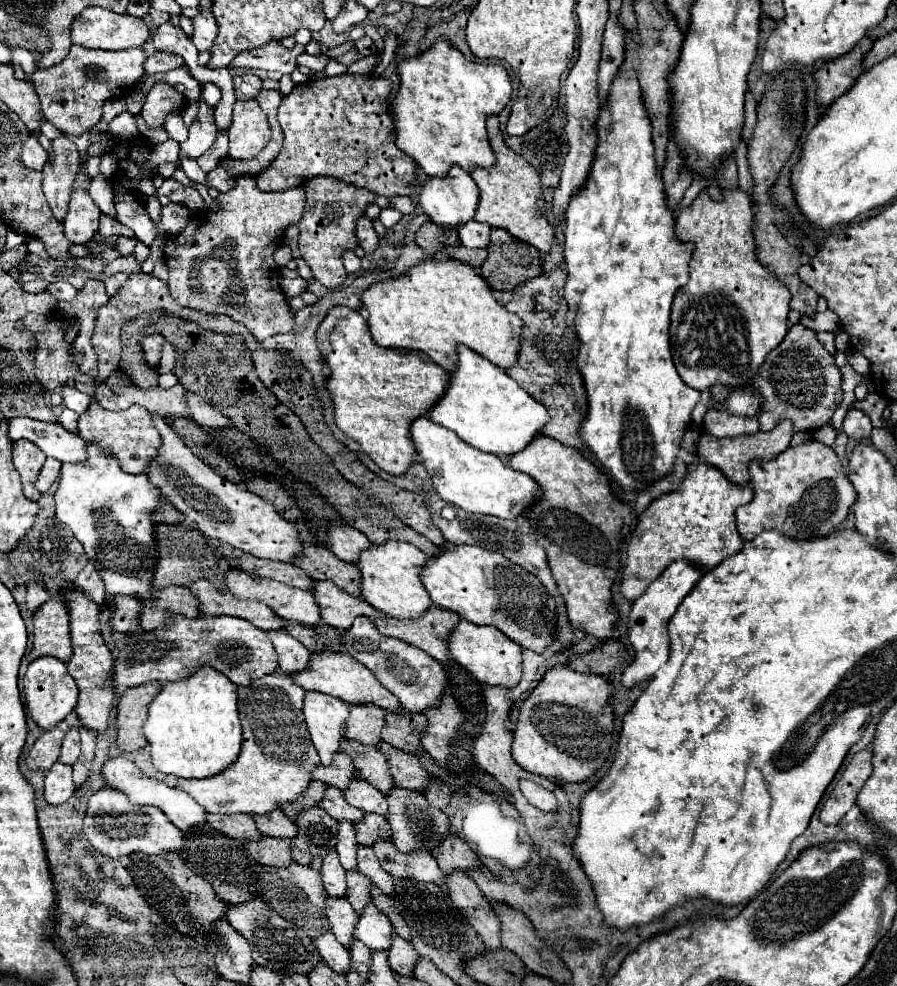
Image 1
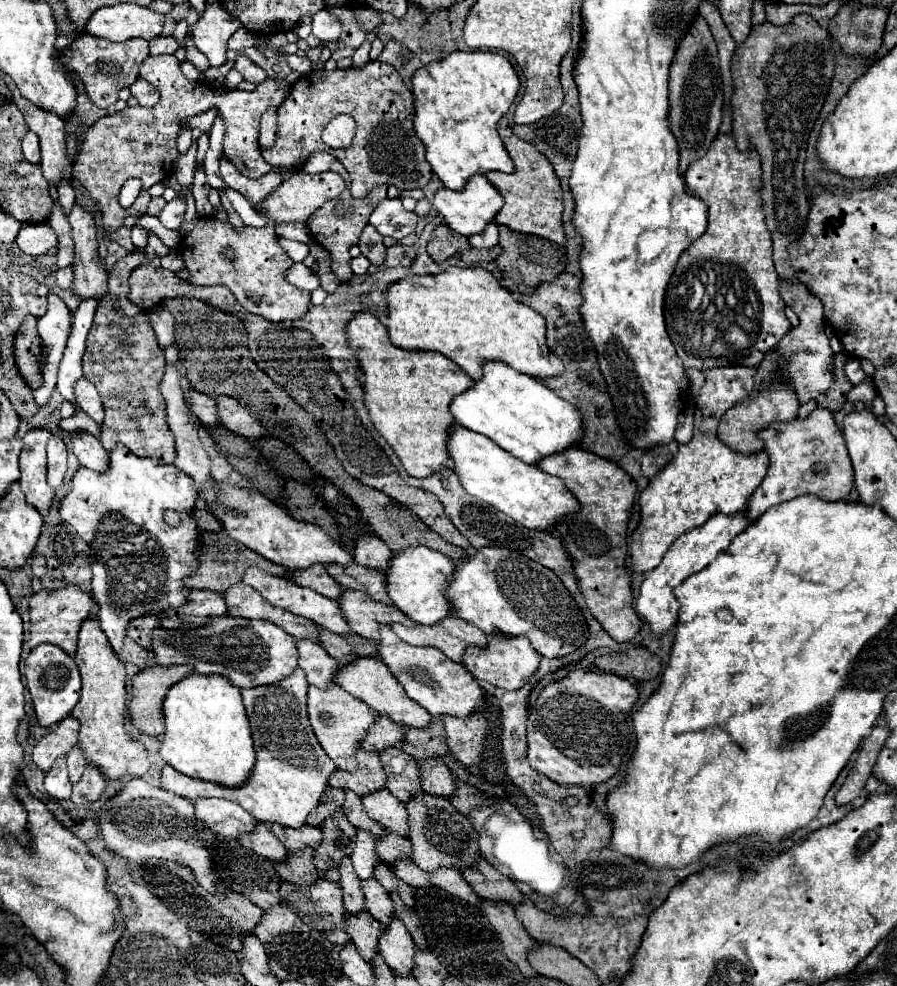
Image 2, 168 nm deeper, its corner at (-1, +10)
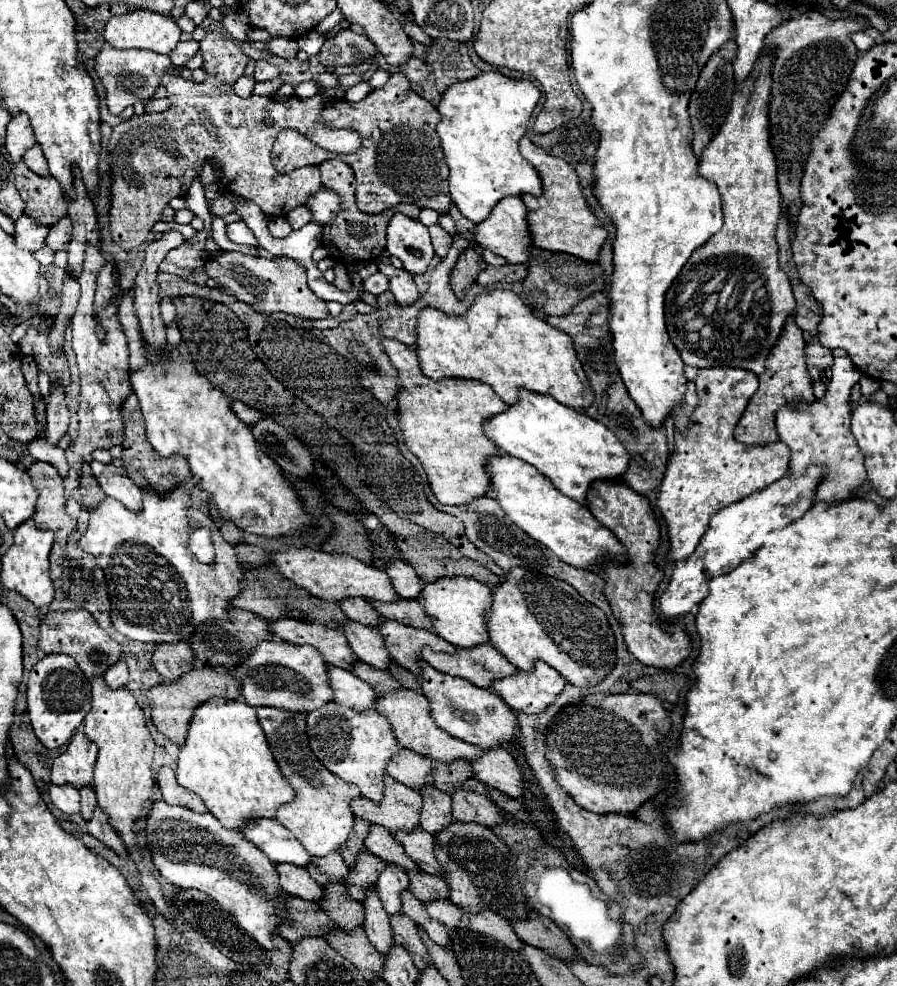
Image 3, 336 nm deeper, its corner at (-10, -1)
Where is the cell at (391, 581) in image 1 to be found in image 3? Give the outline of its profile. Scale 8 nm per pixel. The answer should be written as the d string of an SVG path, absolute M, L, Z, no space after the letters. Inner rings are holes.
M440 577L438 581L424 583L418 599L424 605L424 611L428 613L430 621L432 621L432 631L436 635L440 635L442 639L446 639L448 643L452 643L456 647L474 647L474 645L488 641L486 621L484 621L484 609L490 605L490 587L488 585L484 585L476 579L470 579L470 577Z

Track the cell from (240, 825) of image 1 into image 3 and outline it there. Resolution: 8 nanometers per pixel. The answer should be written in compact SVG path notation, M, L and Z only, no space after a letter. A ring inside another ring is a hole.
M274 863L280 879L280 887L292 895L298 895L308 901L316 901L322 897L322 887L312 881L306 869L300 869L298 865L280 865Z

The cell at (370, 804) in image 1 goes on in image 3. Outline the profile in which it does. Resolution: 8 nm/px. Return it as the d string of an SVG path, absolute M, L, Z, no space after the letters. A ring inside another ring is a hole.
M416 827L412 831L404 831L404 833L396 833L396 841L404 847L404 851L412 857L412 861L416 861L416 865L420 865L422 871L426 873L436 873L440 875L440 865L434 857L432 845L434 845L434 835L426 833L424 829Z

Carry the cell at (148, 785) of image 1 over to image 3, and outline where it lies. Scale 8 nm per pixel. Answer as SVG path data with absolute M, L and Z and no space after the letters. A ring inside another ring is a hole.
M250 819L238 831L272 861L294 863L300 867L310 863L310 853L304 849L304 845L274 819Z

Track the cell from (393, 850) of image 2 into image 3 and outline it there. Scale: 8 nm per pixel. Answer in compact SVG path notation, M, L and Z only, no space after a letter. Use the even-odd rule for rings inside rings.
M408 873L410 891L418 901L432 901L432 899L448 899L448 883L440 875L430 873Z

